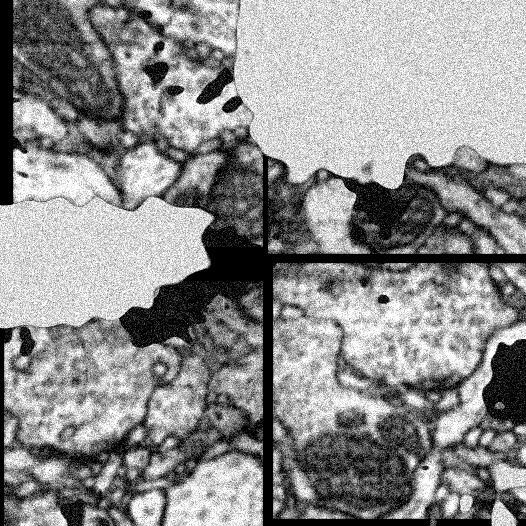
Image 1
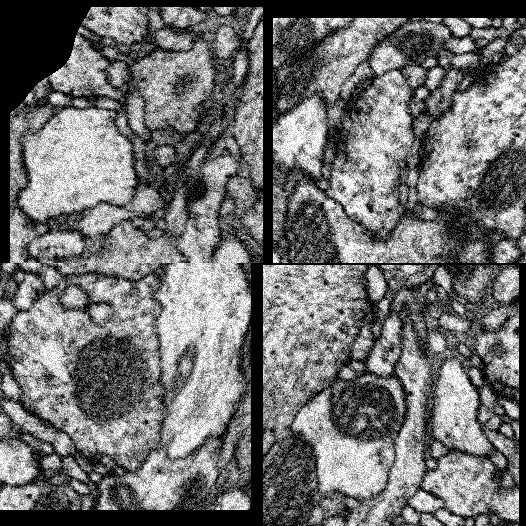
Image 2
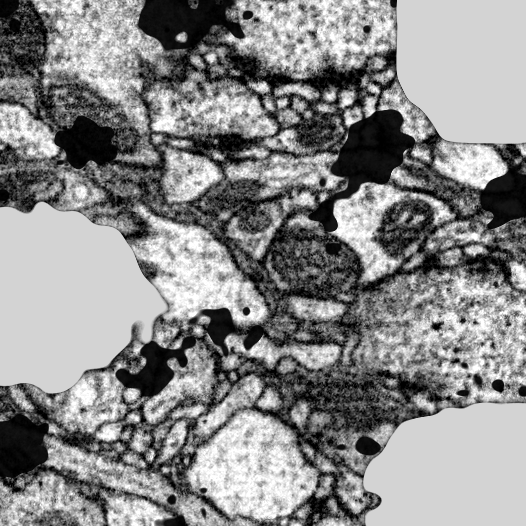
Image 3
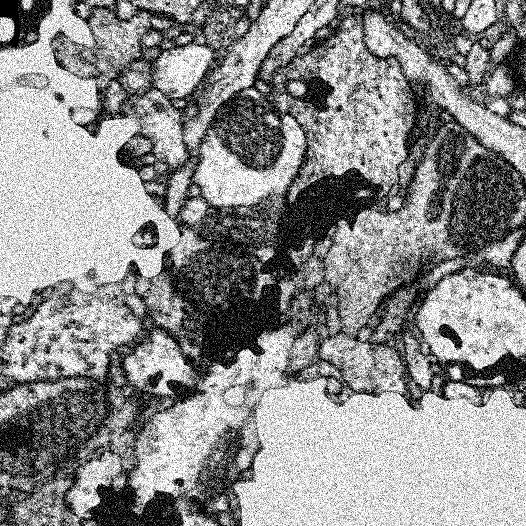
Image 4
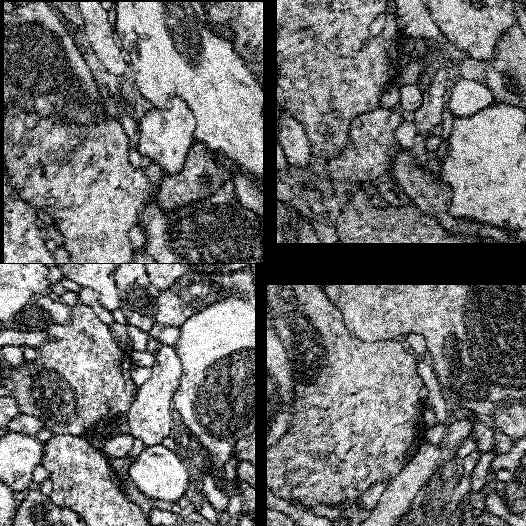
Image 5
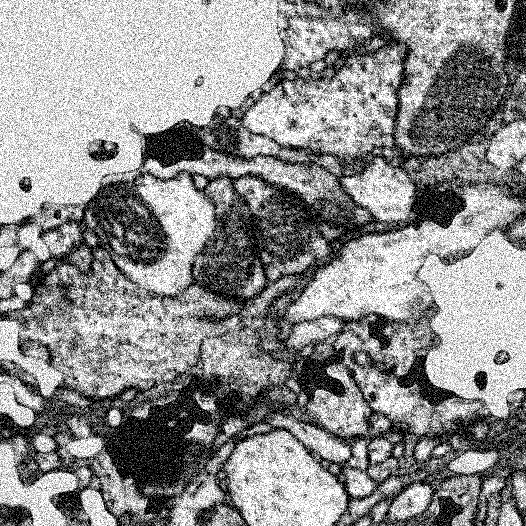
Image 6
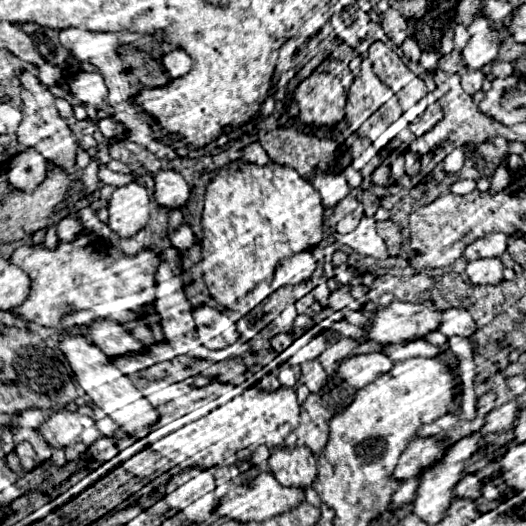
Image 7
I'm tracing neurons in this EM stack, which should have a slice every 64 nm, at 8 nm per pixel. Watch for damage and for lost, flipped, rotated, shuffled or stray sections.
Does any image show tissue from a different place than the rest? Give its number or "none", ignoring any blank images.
7

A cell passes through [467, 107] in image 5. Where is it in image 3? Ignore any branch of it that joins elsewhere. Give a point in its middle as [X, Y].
[172, 444]

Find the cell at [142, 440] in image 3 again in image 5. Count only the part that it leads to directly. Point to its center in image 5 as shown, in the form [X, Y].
[410, 96]

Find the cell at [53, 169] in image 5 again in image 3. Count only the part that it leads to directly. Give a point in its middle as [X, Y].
[222, 112]

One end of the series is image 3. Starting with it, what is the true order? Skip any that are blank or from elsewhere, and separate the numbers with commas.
3, 2, 6, 4, 1, 5

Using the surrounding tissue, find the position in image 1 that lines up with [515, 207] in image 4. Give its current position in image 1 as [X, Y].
[360, 503]

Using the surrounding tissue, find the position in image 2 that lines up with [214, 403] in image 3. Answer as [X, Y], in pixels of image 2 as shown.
[125, 225]

